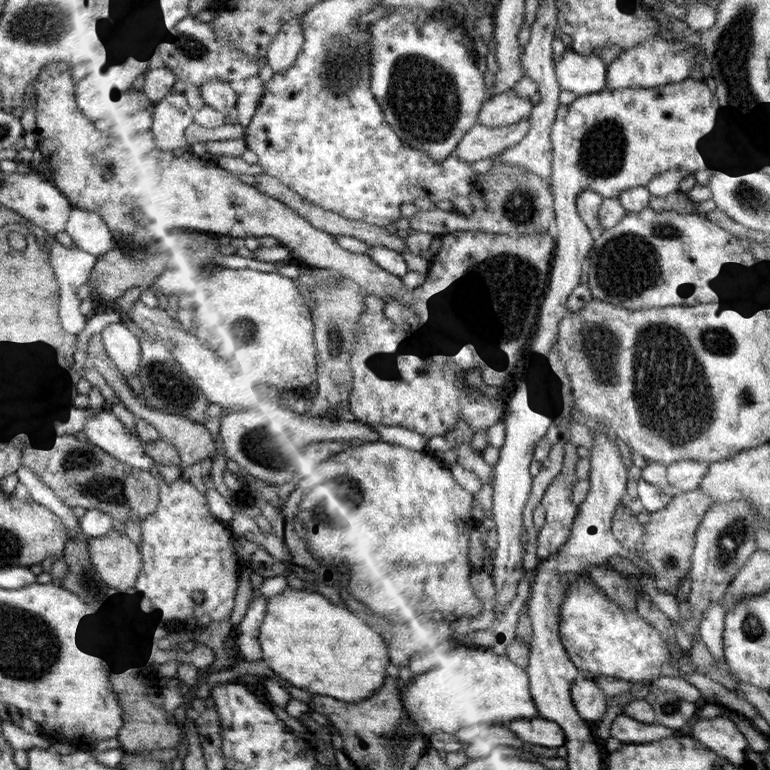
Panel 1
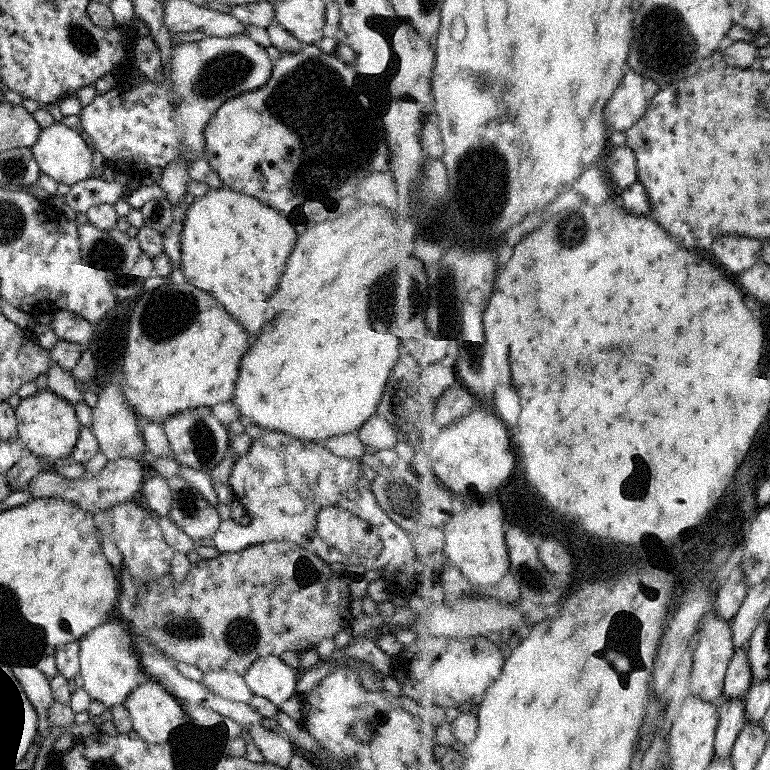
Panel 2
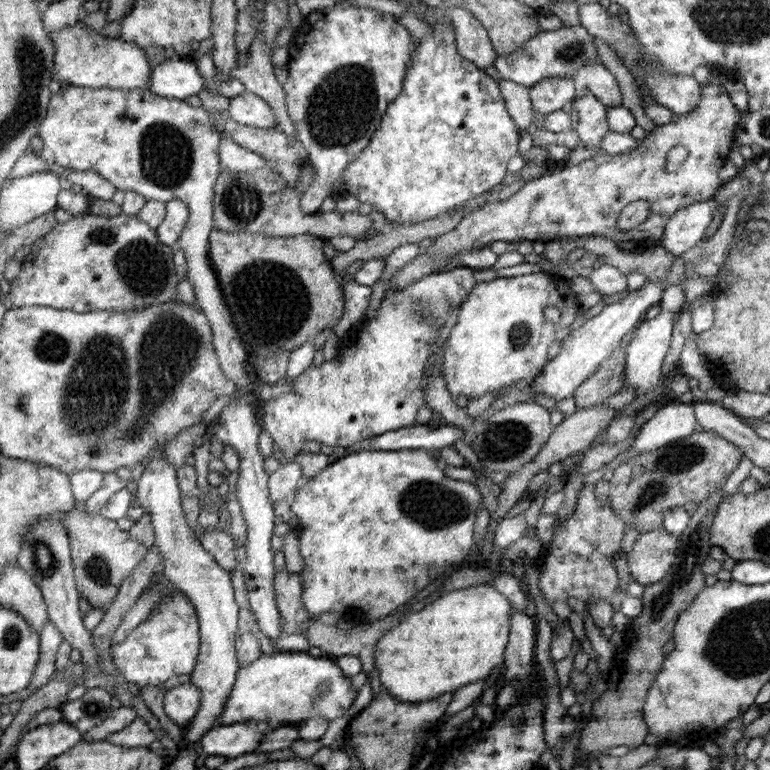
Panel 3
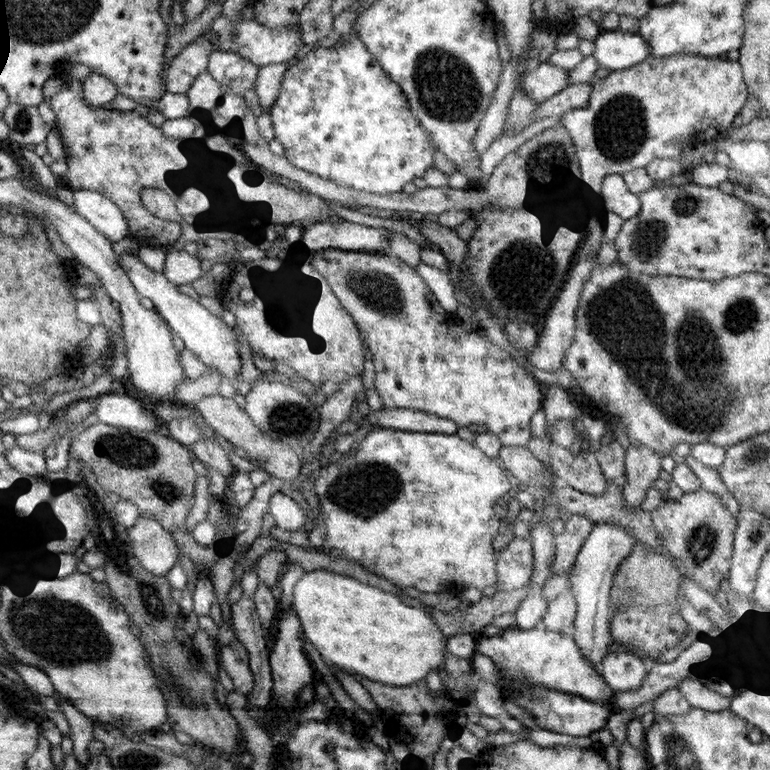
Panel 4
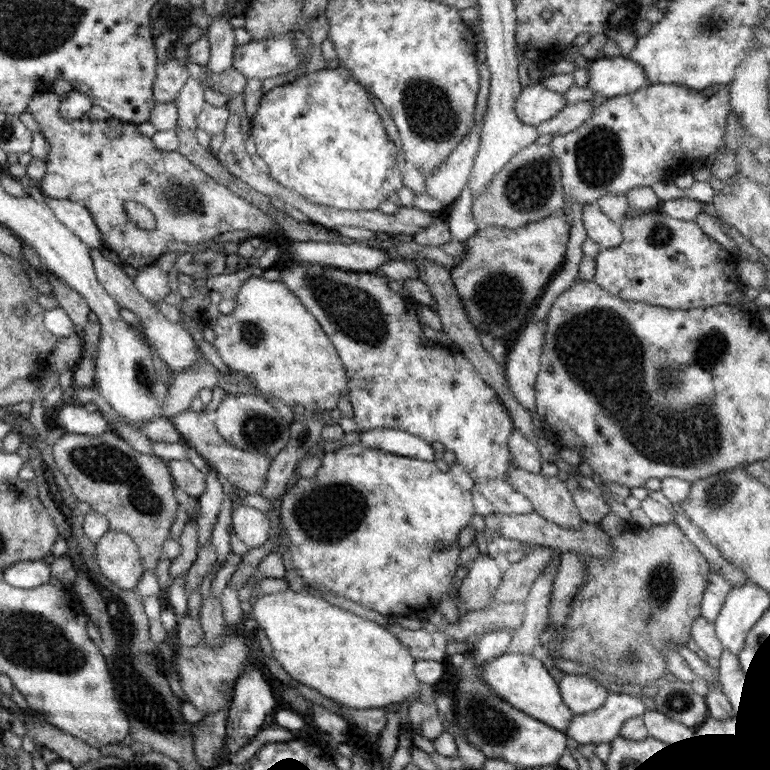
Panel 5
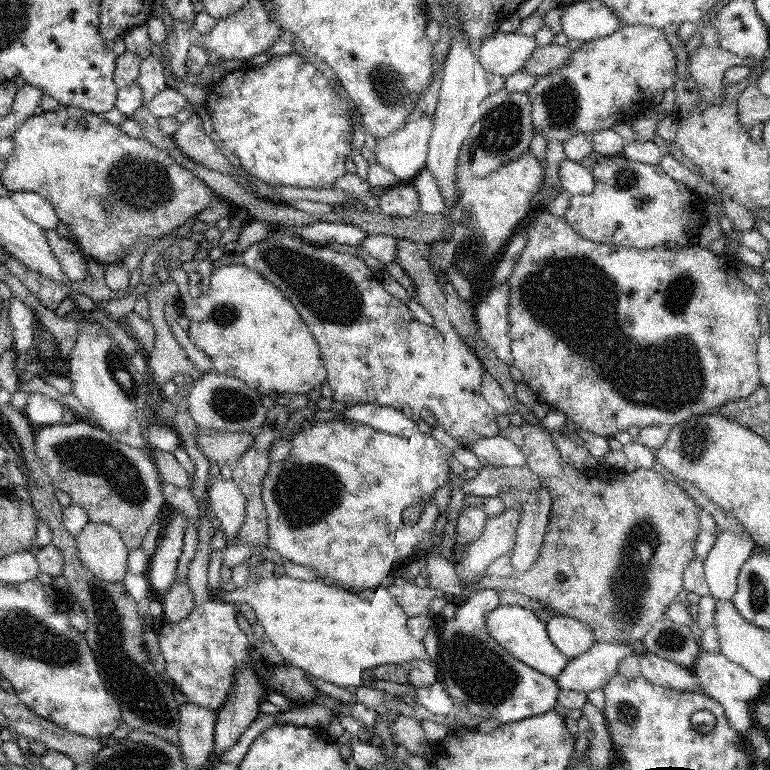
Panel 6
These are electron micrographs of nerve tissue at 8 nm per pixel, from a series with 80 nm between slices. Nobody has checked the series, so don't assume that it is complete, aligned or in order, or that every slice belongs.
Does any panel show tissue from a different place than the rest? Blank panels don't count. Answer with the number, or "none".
2

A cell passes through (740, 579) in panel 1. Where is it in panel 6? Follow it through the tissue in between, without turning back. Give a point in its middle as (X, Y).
(731, 550)

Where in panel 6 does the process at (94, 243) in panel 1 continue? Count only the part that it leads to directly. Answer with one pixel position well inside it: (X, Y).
(36, 207)

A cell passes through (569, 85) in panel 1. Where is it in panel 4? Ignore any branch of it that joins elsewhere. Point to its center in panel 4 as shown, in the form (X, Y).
(614, 50)

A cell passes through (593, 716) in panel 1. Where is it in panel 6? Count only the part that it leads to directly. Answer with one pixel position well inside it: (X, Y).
(572, 639)

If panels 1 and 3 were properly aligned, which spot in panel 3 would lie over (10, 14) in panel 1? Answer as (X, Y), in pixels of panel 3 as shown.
(762, 9)

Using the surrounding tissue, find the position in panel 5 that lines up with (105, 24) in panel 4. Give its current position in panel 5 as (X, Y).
(90, 34)

